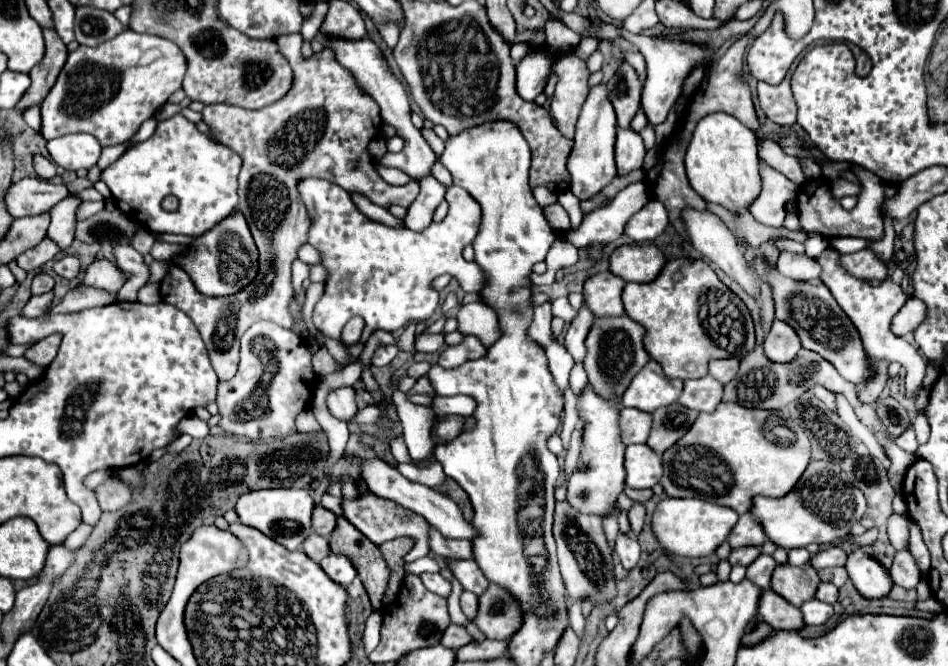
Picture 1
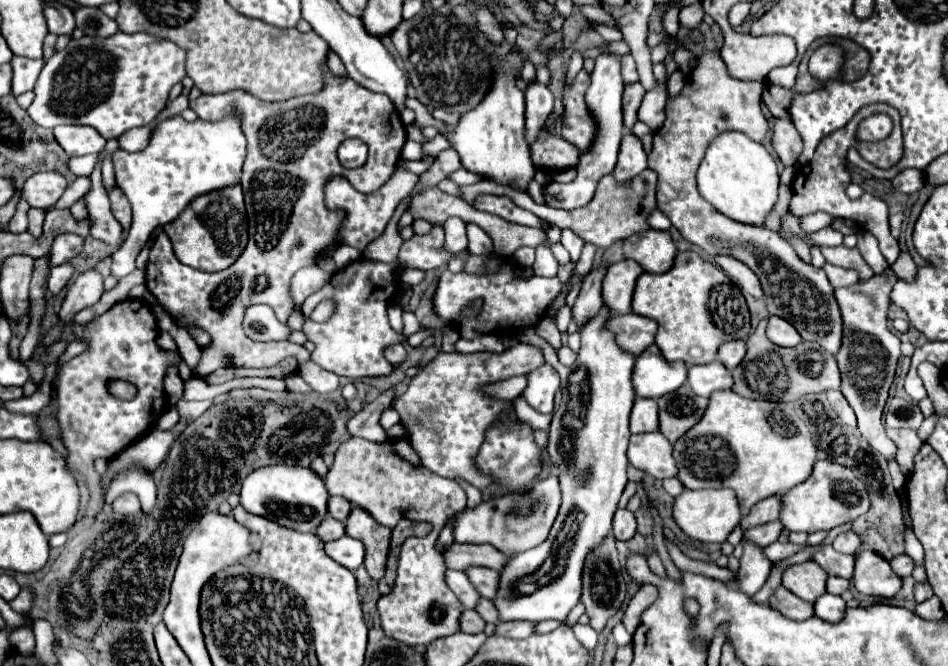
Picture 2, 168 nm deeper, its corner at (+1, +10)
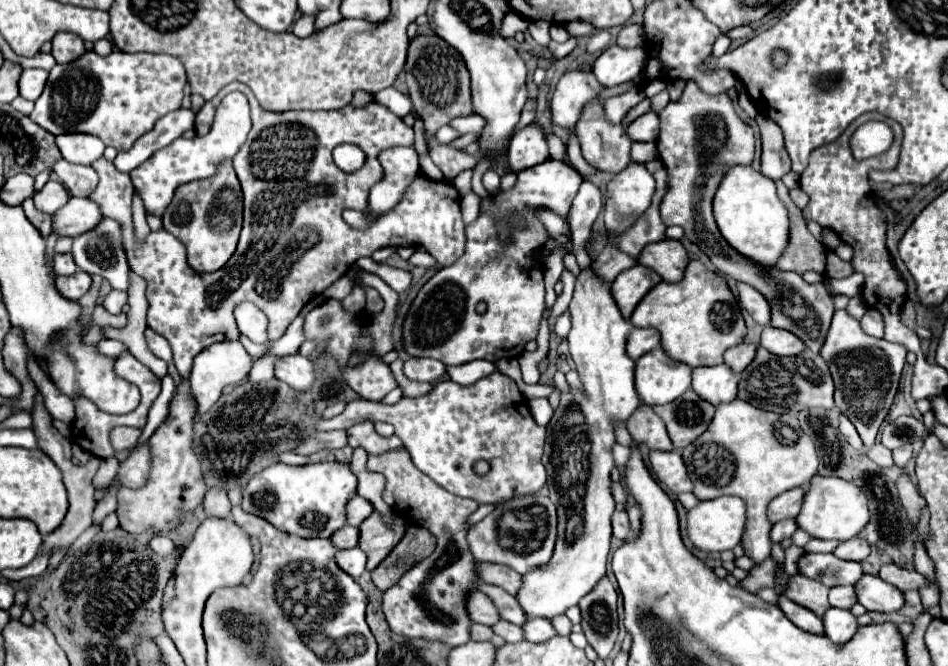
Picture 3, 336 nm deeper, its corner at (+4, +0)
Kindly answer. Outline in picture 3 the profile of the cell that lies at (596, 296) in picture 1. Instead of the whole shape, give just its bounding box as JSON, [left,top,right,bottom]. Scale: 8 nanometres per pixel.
[611,264,663,320]

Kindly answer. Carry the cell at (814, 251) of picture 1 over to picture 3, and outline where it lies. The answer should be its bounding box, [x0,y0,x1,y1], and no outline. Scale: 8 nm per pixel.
[828,273,864,298]

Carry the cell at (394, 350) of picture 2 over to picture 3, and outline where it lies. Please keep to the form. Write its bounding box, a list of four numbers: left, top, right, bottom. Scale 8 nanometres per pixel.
[405,358,447,384]

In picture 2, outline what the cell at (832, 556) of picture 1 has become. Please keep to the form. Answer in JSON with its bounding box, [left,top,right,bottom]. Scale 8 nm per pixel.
[832,532,860,554]

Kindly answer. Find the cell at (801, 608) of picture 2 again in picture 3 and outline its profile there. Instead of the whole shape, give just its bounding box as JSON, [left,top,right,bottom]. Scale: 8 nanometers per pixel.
[779,596,823,634]

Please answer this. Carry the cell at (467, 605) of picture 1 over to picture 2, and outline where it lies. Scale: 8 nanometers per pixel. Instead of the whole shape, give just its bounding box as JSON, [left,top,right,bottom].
[474,598,498,624]

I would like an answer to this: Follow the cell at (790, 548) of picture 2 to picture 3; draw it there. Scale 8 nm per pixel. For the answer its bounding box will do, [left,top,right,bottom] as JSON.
[797,554,863,588]

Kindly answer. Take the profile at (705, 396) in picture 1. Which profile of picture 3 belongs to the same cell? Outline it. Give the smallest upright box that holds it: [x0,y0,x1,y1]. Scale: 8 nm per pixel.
[693,364,739,404]

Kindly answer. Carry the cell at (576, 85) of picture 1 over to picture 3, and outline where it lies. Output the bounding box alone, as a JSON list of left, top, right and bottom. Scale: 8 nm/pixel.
[575,102,631,174]

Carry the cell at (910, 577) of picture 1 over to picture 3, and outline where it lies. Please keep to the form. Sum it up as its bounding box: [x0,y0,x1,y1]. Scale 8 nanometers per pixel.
[879,564,927,592]

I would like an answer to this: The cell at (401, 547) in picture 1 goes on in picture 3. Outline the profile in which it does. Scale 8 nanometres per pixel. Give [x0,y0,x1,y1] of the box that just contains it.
[371,526,435,592]

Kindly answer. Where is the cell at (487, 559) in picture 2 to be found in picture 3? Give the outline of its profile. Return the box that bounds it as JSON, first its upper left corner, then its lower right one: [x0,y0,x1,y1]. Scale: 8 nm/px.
[477,562,523,594]

